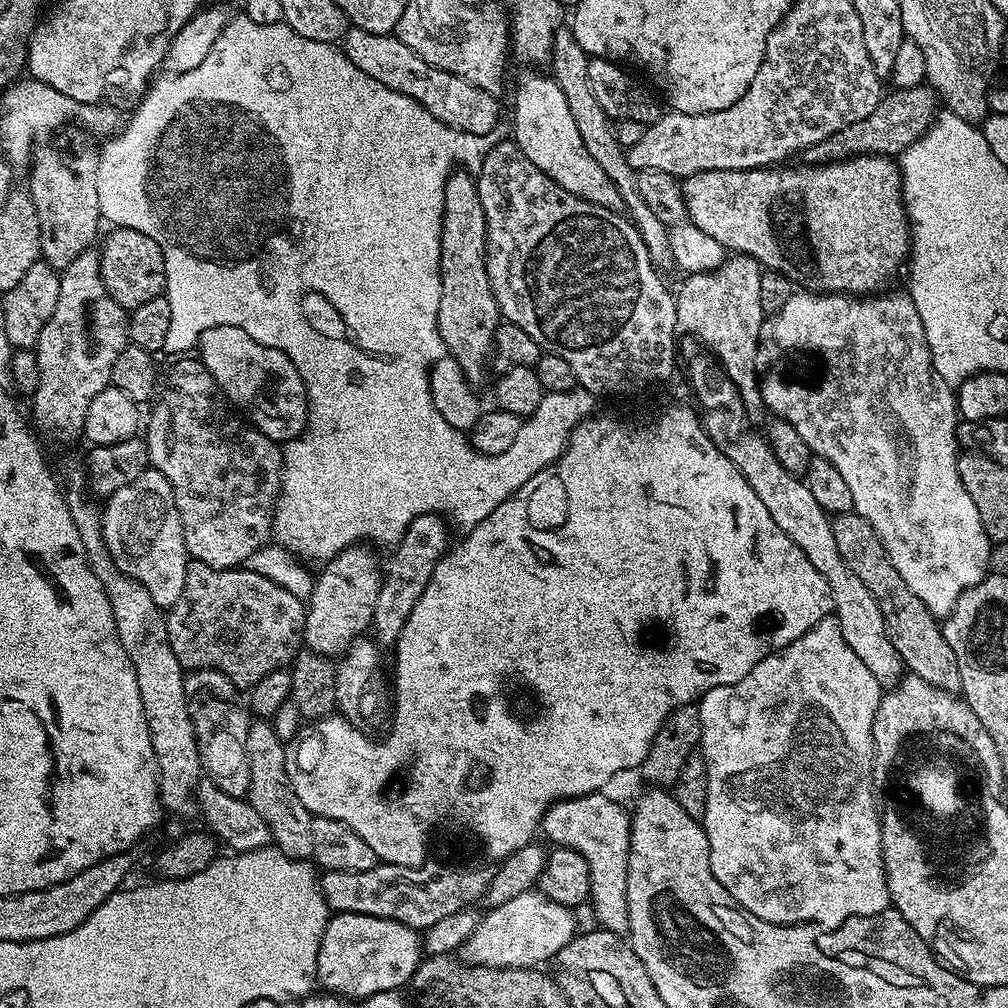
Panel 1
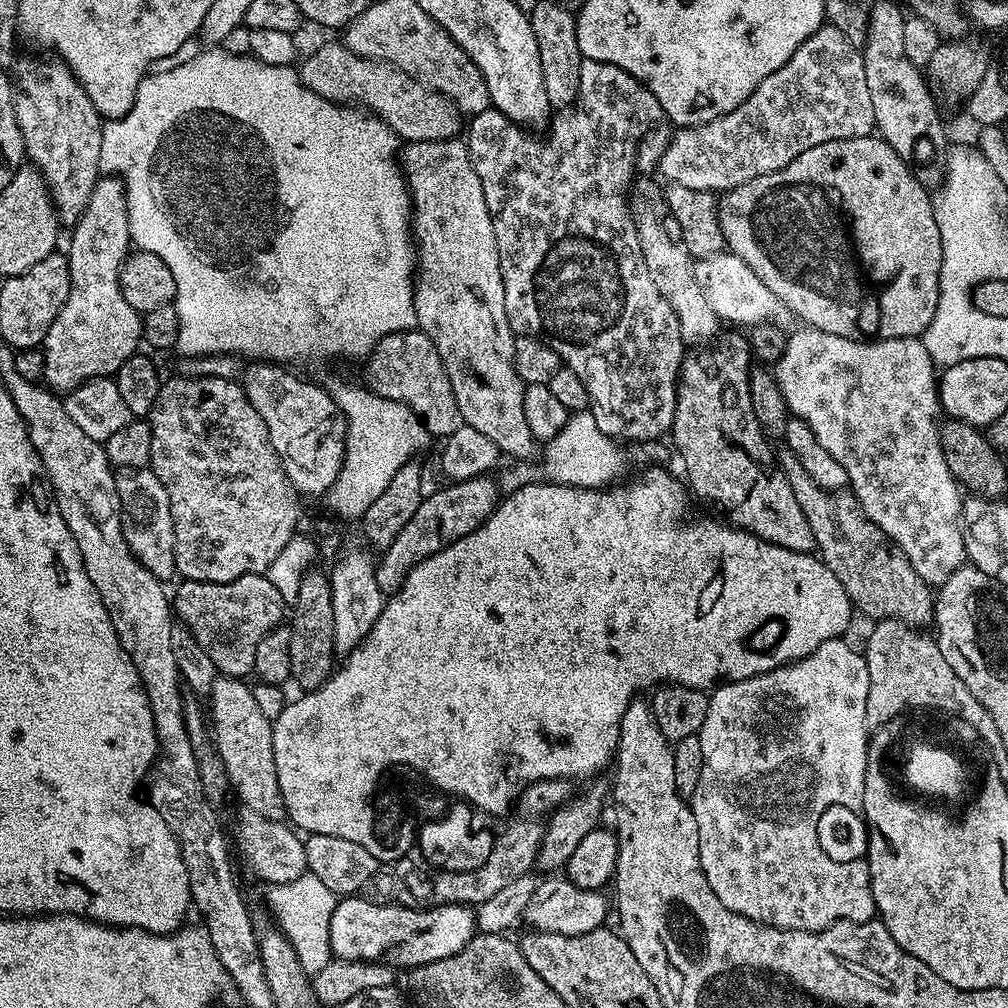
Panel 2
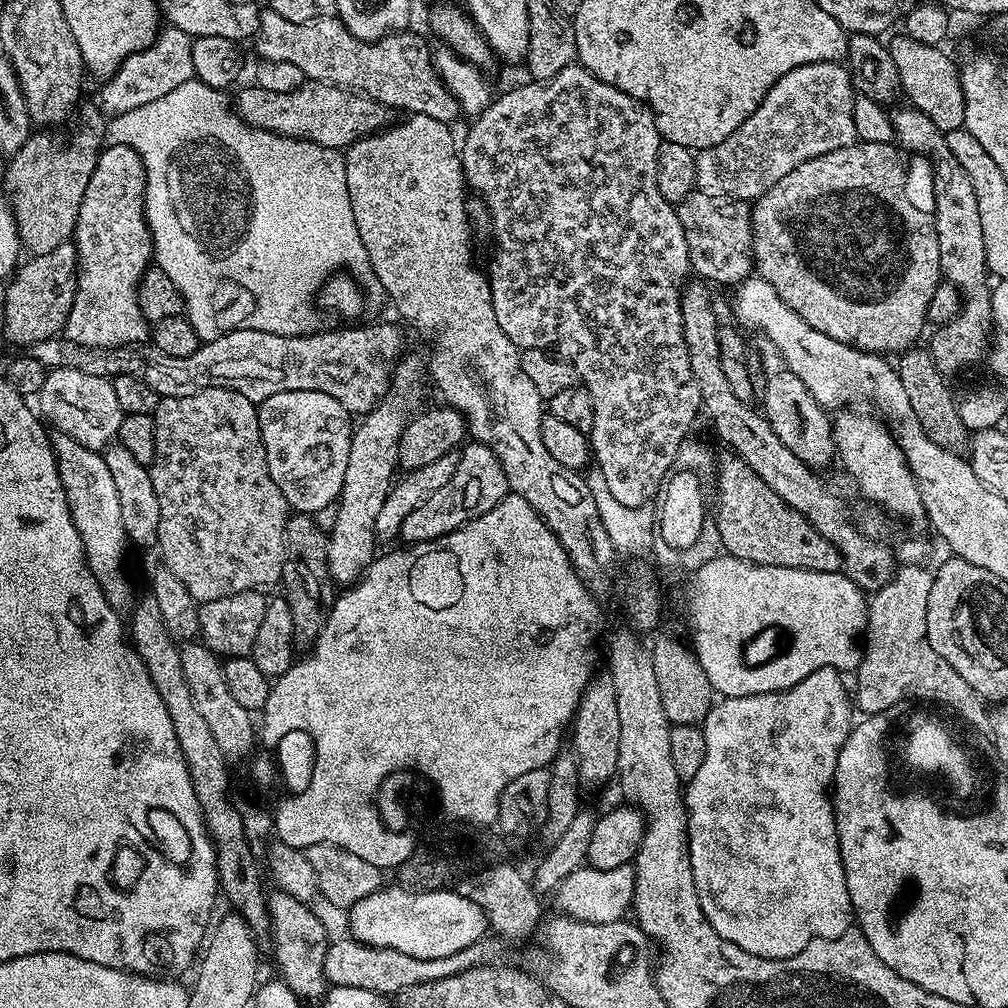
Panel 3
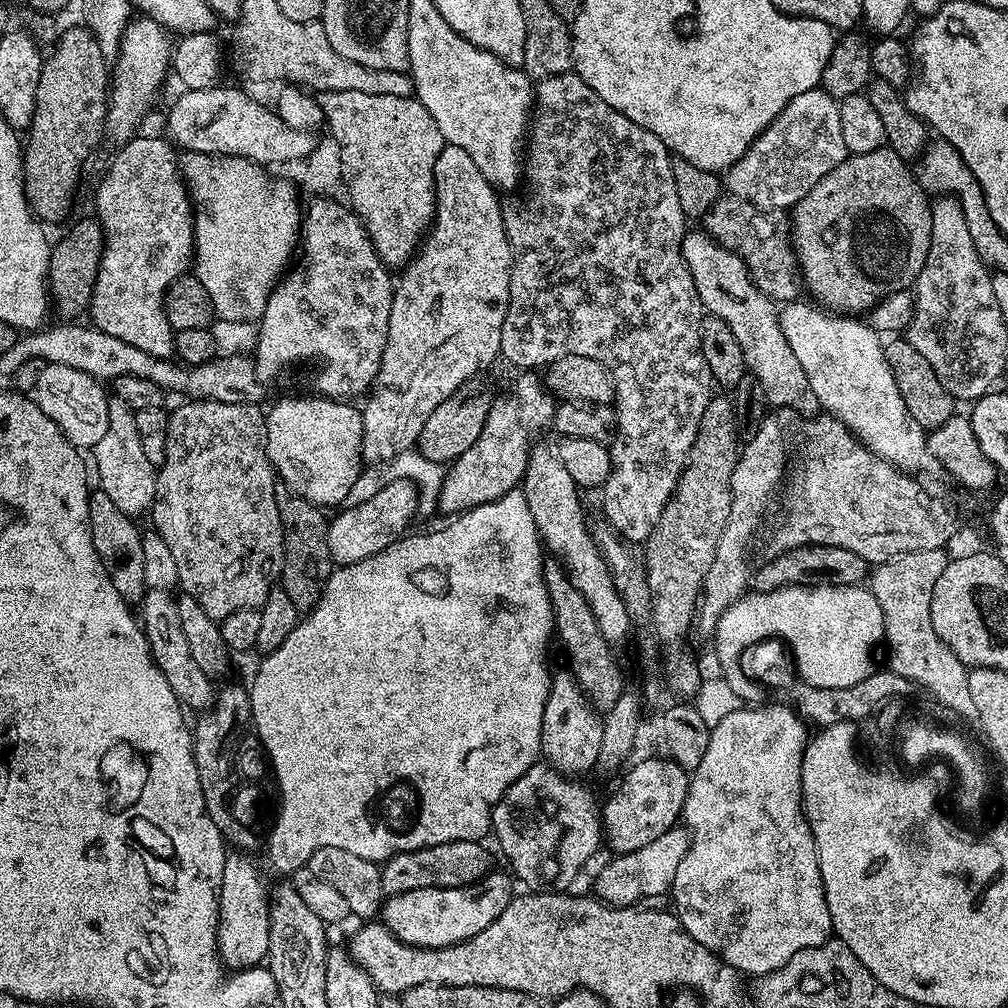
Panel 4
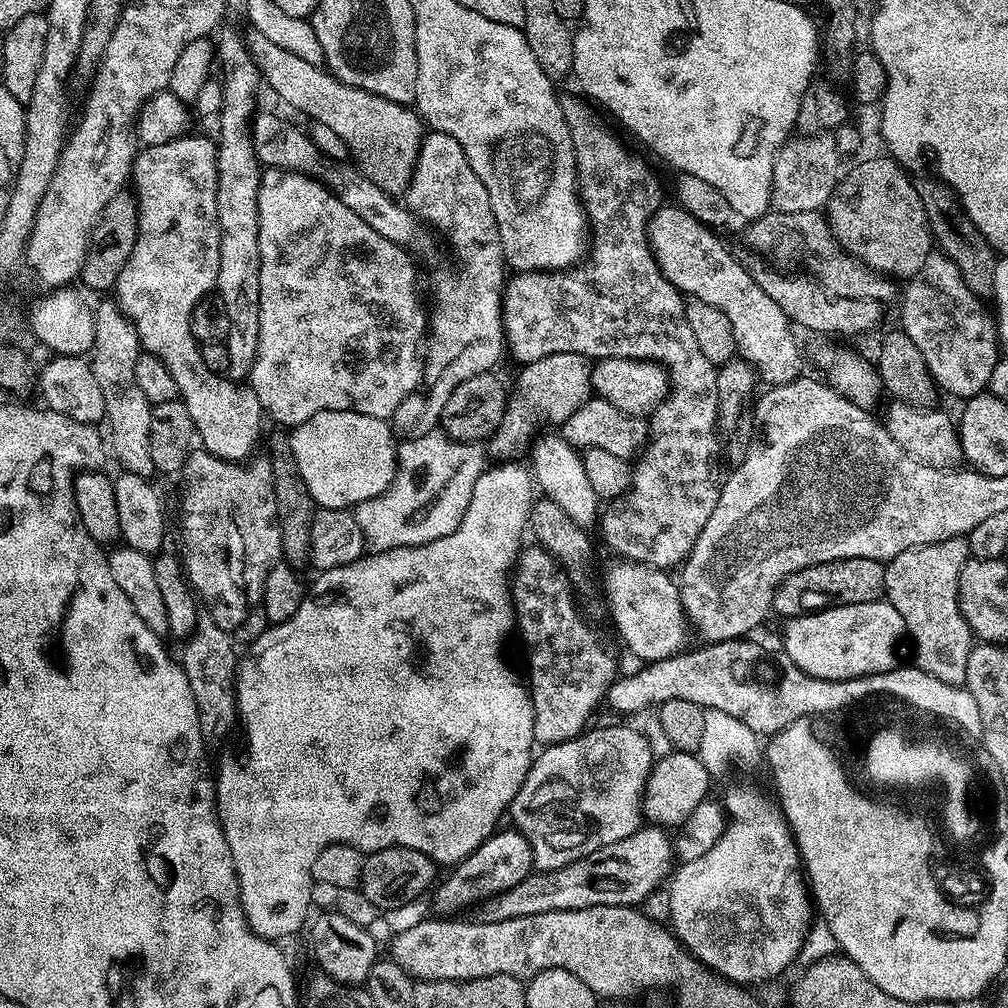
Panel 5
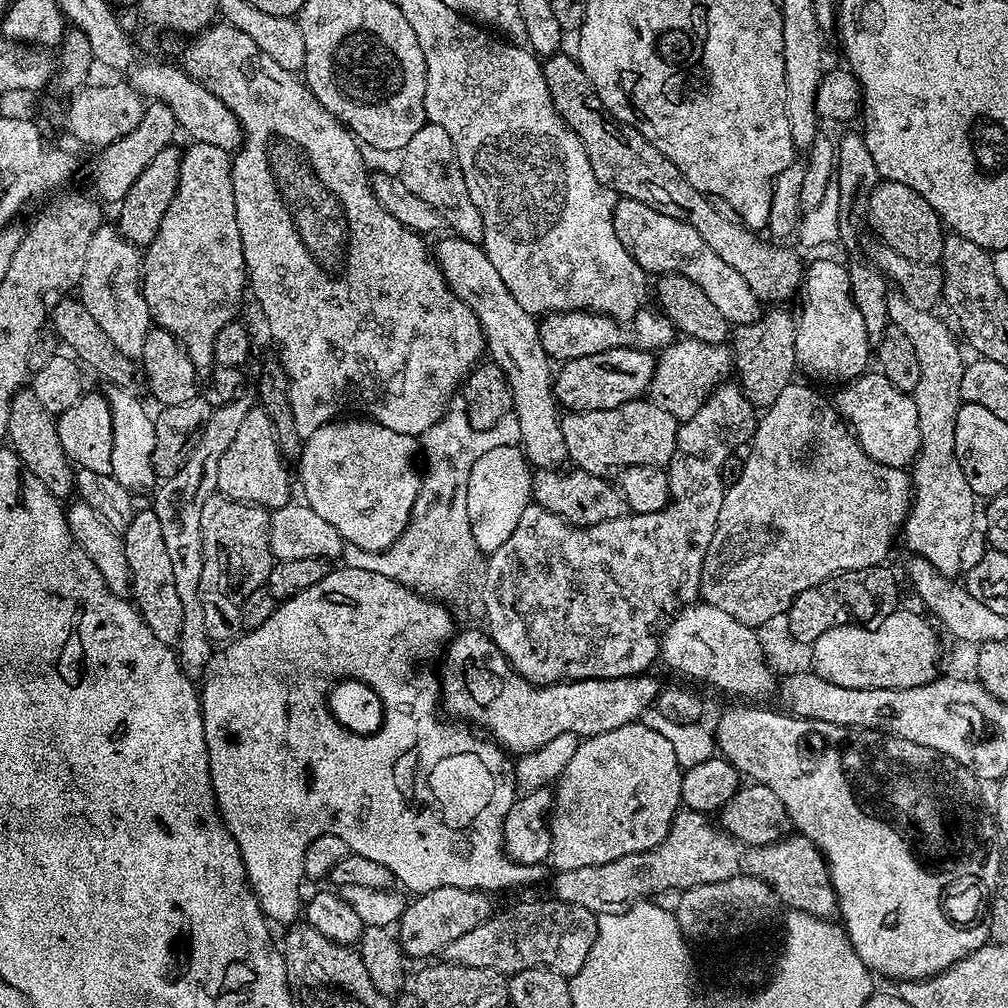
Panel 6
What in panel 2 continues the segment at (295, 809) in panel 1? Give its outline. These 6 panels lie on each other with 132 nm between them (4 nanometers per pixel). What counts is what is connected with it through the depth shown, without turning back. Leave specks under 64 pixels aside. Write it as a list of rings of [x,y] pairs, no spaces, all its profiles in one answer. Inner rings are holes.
[[[217,675],[212,683],[210,701],[210,730],[214,735],[216,750],[226,766],[231,791],[236,792],[243,807],[262,814],[271,820],[285,819],[284,792],[278,782],[278,770],[274,766],[274,738],[272,721],[262,714],[258,702],[254,702],[251,687],[235,676]]]

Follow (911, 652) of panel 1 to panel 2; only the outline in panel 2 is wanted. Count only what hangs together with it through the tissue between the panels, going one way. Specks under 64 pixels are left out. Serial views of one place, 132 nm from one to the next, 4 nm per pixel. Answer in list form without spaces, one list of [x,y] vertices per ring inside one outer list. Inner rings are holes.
[[[786,446],[778,452],[778,463],[788,474],[788,481],[798,498],[798,506],[802,506],[802,514],[806,514],[806,522],[810,522],[810,530],[816,539],[816,548],[821,560],[830,570],[834,570],[834,578],[842,582],[842,590],[850,598],[853,609],[864,616],[872,616],[873,621],[900,620],[903,624],[910,624],[913,628],[923,629],[931,625],[934,620],[934,592],[919,574],[910,566],[906,554],[900,545],[893,542],[884,531],[862,510],[860,501],[851,491],[831,492],[822,490],[810,479],[810,474],[802,470],[802,462]]]

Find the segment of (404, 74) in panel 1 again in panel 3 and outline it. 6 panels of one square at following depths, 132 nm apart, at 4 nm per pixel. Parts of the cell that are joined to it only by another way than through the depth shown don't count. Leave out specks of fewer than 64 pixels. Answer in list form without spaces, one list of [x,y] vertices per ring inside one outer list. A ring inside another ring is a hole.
[[[308,80],[292,92],[275,92],[249,86],[240,92],[240,97],[235,97],[234,108],[241,120],[249,124],[252,128],[264,128],[268,132],[276,132],[279,136],[294,136],[301,140],[312,140],[316,144],[321,144],[327,148],[337,150],[347,149],[348,145],[356,140],[361,140],[363,136],[370,136],[373,132],[381,131],[389,127],[390,109],[371,100],[359,92],[351,91],[347,88],[339,88],[337,84],[323,84],[320,80]]]

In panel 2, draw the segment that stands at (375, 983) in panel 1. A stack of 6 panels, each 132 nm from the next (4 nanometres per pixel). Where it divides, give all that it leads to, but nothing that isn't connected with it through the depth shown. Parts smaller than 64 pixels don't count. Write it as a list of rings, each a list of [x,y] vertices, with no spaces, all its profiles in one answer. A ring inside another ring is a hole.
[[[357,894],[337,899],[336,909],[330,918],[330,946],[335,959],[383,961],[385,957],[397,956],[404,970],[411,970],[419,964],[429,964],[435,960],[450,958],[450,954],[458,954],[458,950],[462,950],[462,946],[466,946],[466,942],[470,942],[478,931],[473,909],[463,904],[403,908],[400,904],[377,902],[375,899],[363,900],[364,898]]]

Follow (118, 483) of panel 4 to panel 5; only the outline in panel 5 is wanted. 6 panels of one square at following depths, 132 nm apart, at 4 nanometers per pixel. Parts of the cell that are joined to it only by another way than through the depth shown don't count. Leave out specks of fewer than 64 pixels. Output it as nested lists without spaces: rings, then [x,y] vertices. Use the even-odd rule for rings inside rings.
[[[104,298],[100,305],[95,305],[94,346],[90,353],[90,363],[94,370],[94,378],[98,378],[98,386],[102,386],[104,414],[106,425],[112,431],[110,436],[110,452],[116,455],[119,466],[125,472],[135,476],[151,477],[156,472],[154,462],[150,458],[150,418],[153,404],[138,390],[138,382],[134,379],[134,362],[138,362],[142,351],[140,339],[134,326],[120,312],[115,299]]]

